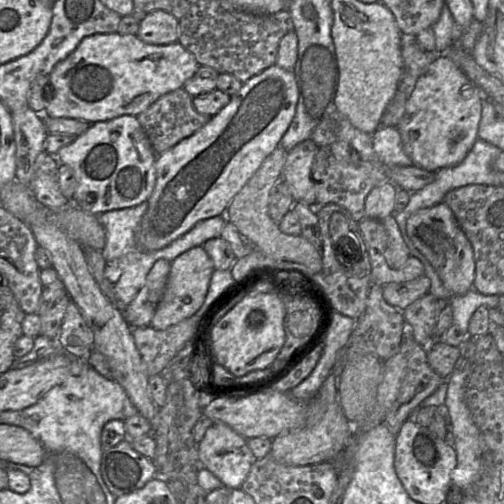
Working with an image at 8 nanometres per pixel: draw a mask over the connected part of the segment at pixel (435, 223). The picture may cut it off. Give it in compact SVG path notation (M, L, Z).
M441 202L413 213L407 220L406 231L414 246L427 258L444 286L453 295L462 295L473 289L475 278L473 248L446 203Z

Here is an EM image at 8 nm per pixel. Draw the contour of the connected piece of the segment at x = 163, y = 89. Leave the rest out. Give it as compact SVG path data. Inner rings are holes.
M97 33L82 39L77 48L59 62L49 75L45 98L50 86L52 96L44 115L51 118L72 118L91 124L122 115L137 116L162 95L182 88L200 67L195 56L178 41L166 45L148 44L134 34Z

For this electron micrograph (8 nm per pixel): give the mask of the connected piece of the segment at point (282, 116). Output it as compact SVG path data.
M276 64L244 82L230 102L191 136L157 155L155 161L156 183L148 199L148 209L136 231L137 247L142 251L162 249L188 232L198 222L225 215L232 199L260 168L265 158L279 145L291 124L299 97L293 71Z

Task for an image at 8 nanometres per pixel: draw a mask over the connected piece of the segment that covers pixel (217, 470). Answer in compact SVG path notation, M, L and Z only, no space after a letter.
M214 422L206 431L202 441L197 444L201 467L209 470L229 489L241 489L253 463L256 461L247 439L224 423Z

